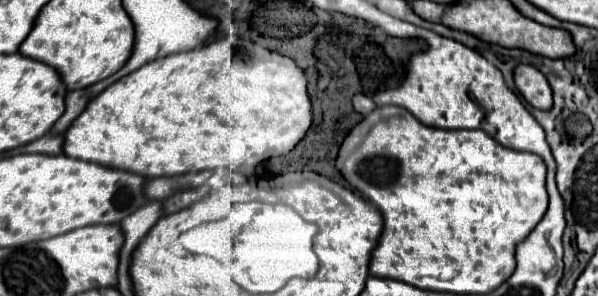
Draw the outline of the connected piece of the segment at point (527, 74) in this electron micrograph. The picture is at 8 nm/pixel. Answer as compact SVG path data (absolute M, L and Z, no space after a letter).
M520 63L514 69L514 83L516 89L524 95L524 99L538 107L538 109L550 109L552 105L552 89L546 81L546 77L532 65Z

